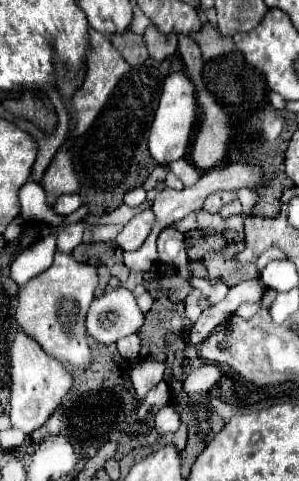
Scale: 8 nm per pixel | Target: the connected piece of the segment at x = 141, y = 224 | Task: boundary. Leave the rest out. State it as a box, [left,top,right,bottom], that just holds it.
[116,209,156,251]

